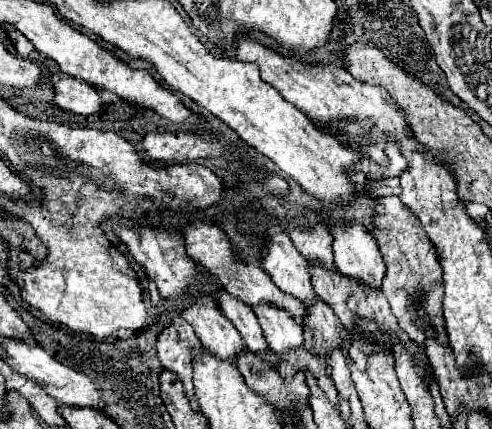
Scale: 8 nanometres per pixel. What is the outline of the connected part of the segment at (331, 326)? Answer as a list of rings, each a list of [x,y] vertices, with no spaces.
[[[317,297],[313,305],[305,305],[305,317],[303,317],[303,337],[305,337],[305,349],[319,353],[327,357],[327,351],[333,347],[341,347],[343,341],[349,343],[349,335],[345,327],[341,327],[341,321],[337,321],[337,315],[329,305]]]

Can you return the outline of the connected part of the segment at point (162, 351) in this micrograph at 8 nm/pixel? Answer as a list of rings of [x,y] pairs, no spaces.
[[[165,327],[159,335],[157,335],[157,357],[161,361],[161,365],[173,373],[177,373],[177,377],[181,379],[181,383],[185,385],[185,393],[189,397],[189,403],[199,411],[199,403],[193,395],[193,355],[195,349],[199,349],[201,343],[195,337],[193,329],[185,329],[185,327]]]

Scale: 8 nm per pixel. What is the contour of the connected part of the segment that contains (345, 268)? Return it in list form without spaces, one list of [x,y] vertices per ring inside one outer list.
[[[357,221],[329,227],[333,237],[335,267],[347,277],[359,277],[371,287],[381,287],[385,263],[375,237]]]

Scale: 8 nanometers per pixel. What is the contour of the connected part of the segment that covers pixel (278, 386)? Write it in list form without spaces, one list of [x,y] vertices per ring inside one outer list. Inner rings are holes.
[[[245,349],[241,357],[237,357],[237,367],[241,369],[247,385],[253,391],[261,393],[277,409],[285,409],[293,401],[307,401],[309,389],[305,385],[305,375],[301,371],[295,371],[291,379],[283,379],[279,371],[273,369],[273,365],[261,361],[261,357],[249,353],[249,349]]]

